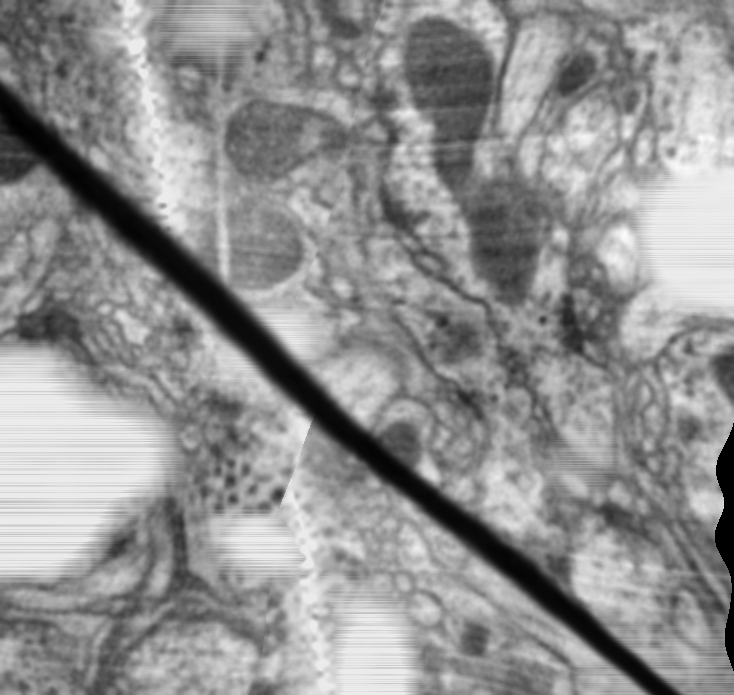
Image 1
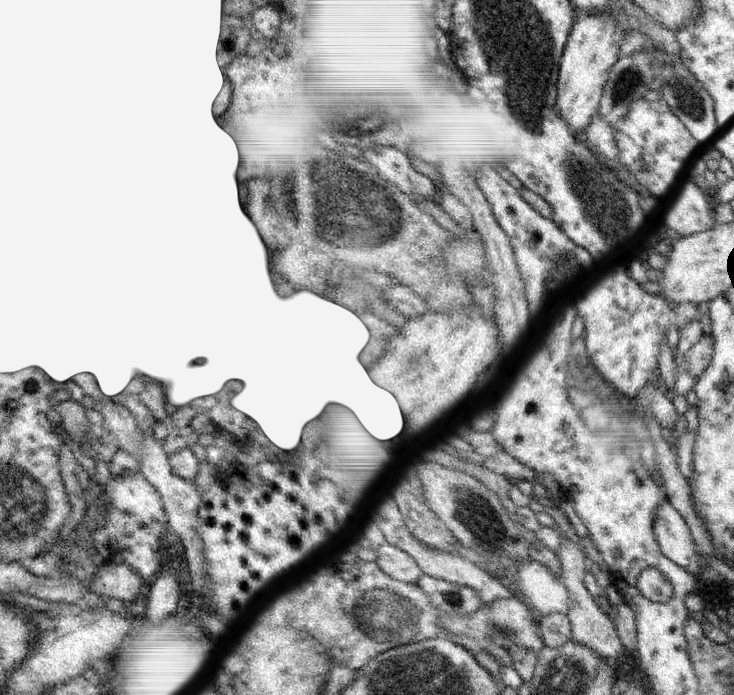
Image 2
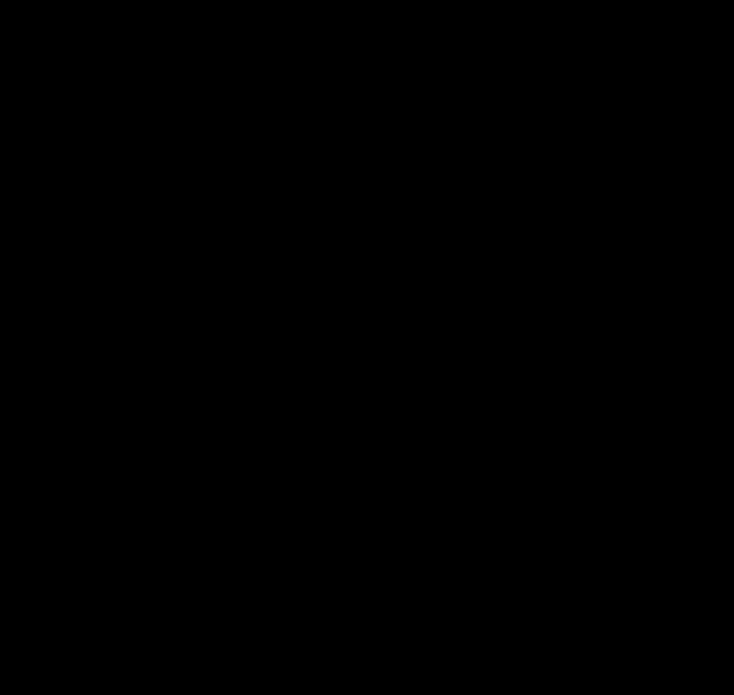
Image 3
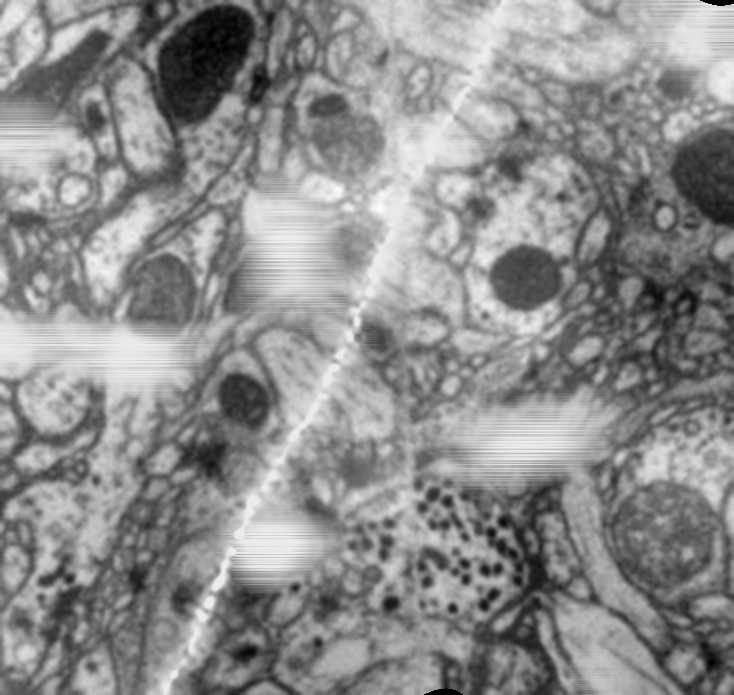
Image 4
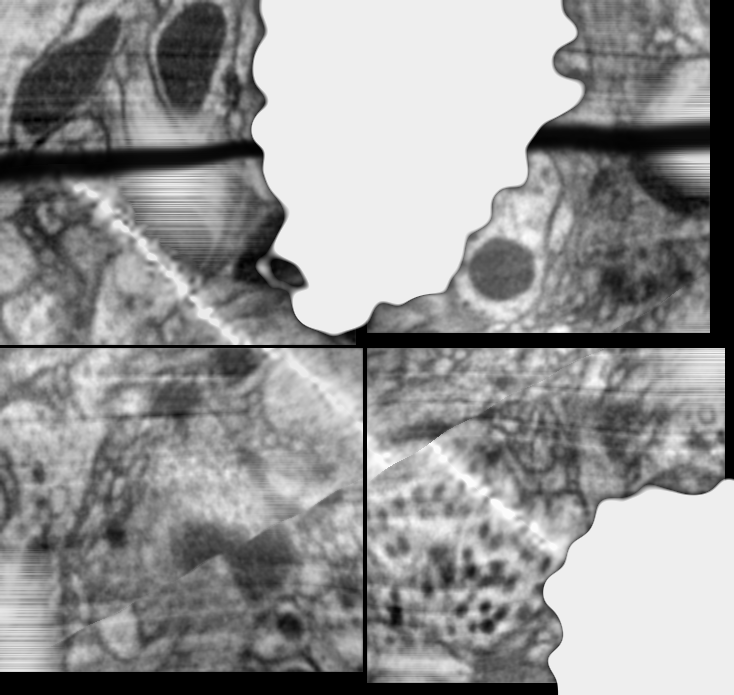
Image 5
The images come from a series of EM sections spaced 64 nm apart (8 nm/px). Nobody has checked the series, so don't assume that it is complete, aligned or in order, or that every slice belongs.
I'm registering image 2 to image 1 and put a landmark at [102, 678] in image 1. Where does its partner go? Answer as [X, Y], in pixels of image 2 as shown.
[113, 677]

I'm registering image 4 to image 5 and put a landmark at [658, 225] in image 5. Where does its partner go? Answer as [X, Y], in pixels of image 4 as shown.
[705, 238]

